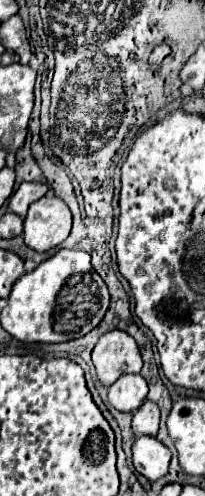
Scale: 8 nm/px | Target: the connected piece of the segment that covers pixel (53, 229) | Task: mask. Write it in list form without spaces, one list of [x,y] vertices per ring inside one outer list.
[[[44,196],[28,208],[24,218],[24,242],[36,252],[48,252],[62,244],[72,228],[72,214],[64,200]]]

